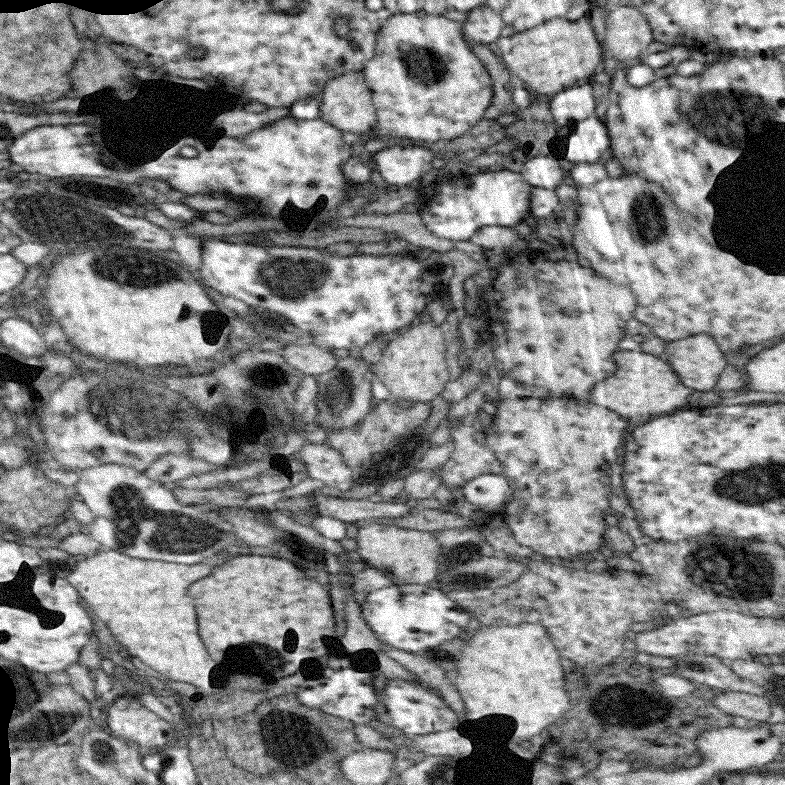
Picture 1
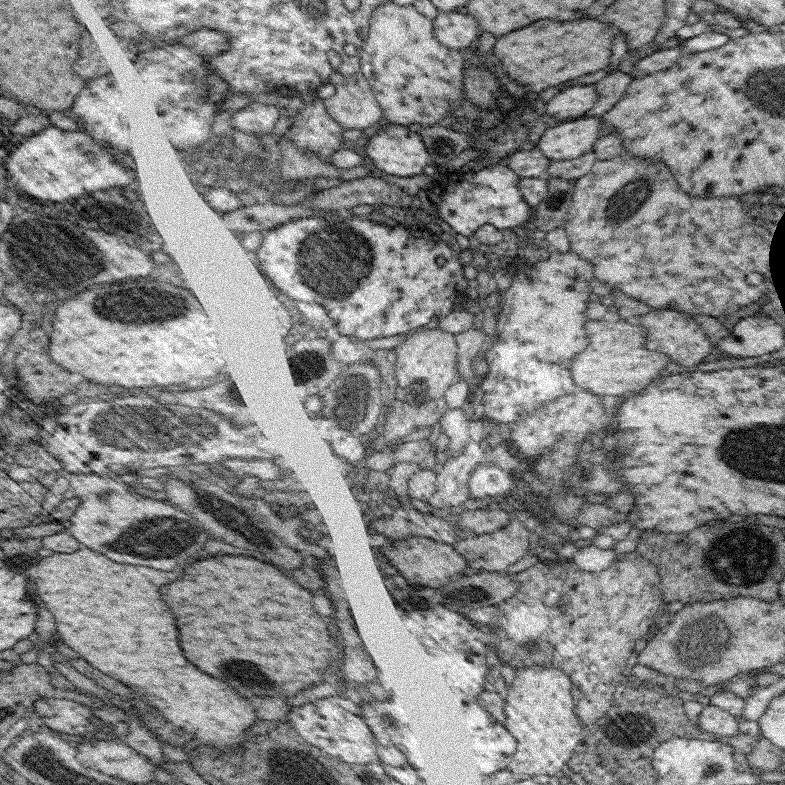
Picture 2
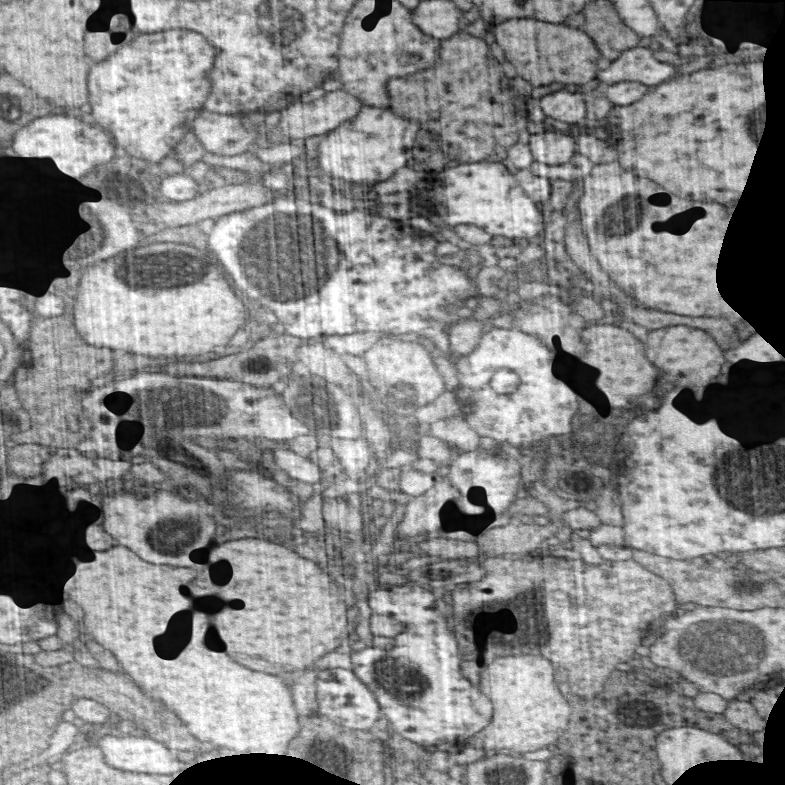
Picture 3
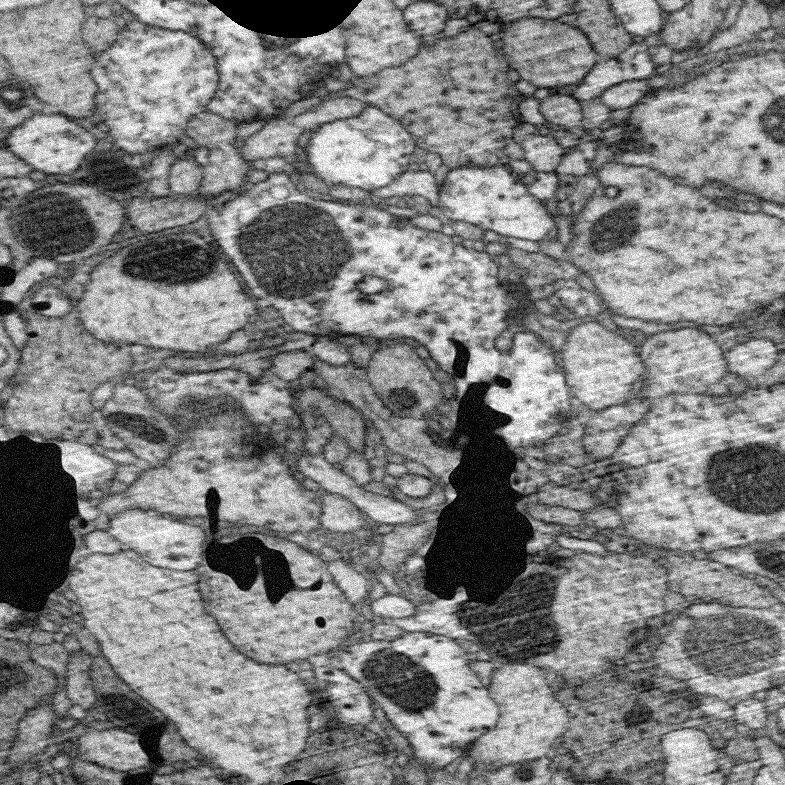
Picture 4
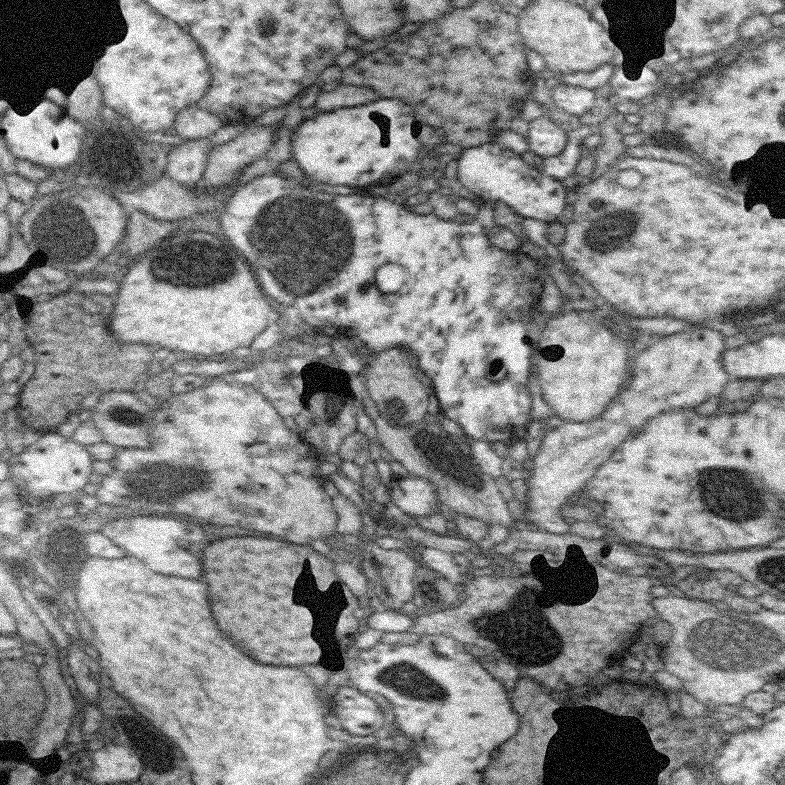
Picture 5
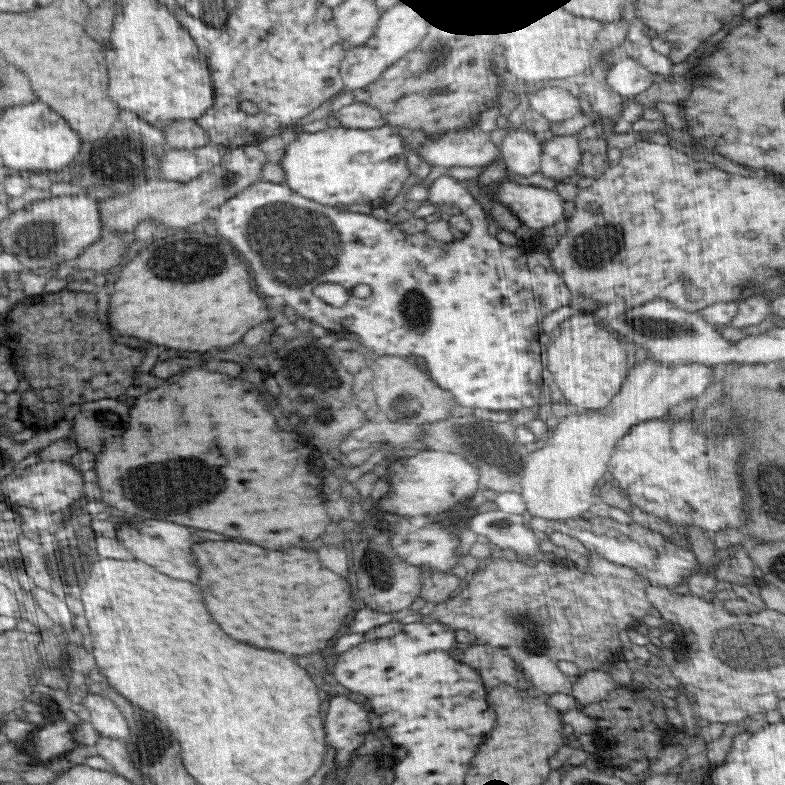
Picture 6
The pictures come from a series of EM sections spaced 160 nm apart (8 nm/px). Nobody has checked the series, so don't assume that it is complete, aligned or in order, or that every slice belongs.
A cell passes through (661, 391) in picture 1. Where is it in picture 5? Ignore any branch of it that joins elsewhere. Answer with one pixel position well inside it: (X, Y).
(584, 371)

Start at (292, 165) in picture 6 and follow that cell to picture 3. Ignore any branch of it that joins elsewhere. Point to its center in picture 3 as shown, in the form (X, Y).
(368, 150)

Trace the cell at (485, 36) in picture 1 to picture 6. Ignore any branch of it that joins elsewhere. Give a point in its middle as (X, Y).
(401, 29)

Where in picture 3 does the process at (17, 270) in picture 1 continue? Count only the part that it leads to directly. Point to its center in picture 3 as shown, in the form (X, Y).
(8, 296)

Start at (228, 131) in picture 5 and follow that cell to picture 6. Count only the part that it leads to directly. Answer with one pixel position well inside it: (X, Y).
(181, 165)

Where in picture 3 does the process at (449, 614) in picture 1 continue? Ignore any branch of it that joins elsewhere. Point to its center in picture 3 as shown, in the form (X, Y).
(419, 684)

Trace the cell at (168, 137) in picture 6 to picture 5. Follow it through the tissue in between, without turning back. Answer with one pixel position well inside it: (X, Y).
(194, 123)

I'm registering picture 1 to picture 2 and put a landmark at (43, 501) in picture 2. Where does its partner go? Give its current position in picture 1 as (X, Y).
(60, 506)

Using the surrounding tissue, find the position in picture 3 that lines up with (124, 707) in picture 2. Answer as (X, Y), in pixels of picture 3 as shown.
(162, 710)

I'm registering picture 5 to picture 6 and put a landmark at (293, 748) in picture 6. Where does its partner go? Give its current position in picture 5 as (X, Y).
(302, 748)

